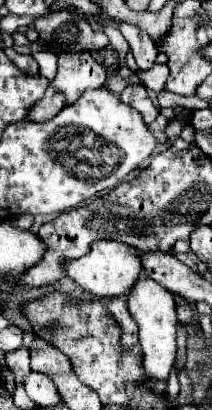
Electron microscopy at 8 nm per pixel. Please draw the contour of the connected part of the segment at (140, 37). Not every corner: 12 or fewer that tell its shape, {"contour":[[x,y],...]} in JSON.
{"contour":[[115,21],[141,69],[155,65],[157,49],[145,29]]}

